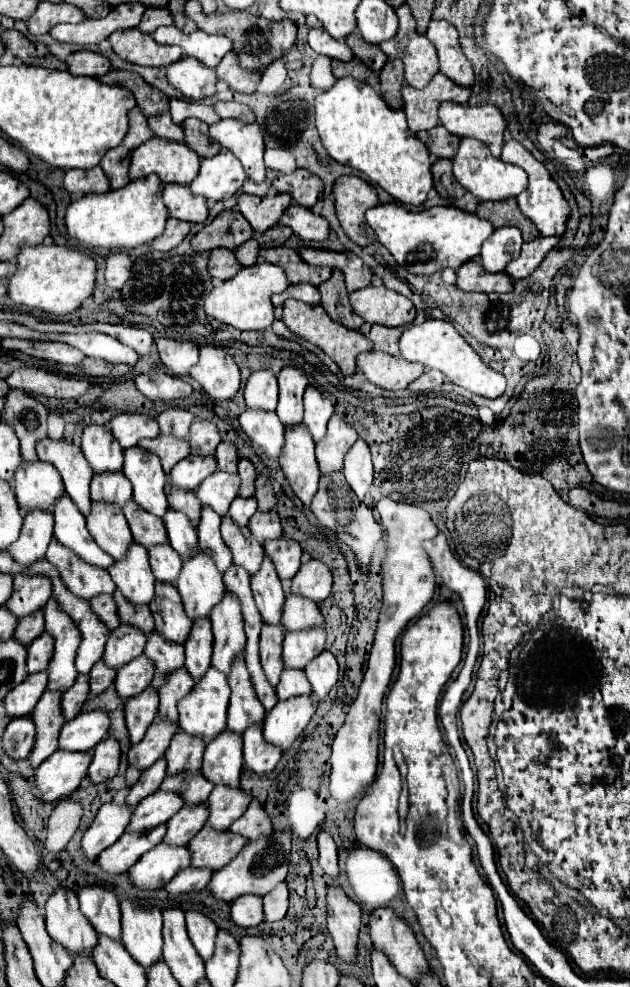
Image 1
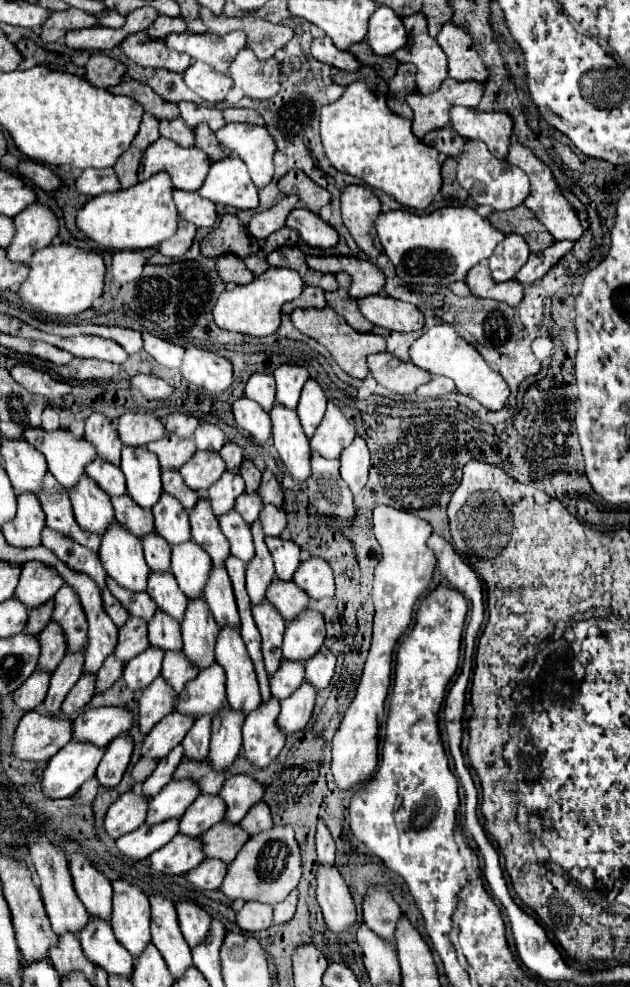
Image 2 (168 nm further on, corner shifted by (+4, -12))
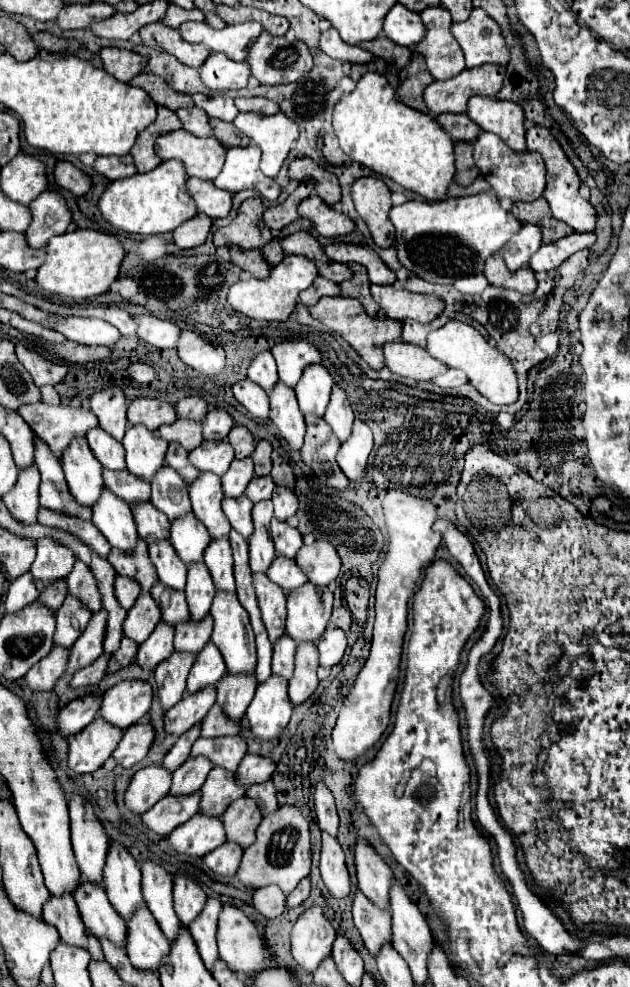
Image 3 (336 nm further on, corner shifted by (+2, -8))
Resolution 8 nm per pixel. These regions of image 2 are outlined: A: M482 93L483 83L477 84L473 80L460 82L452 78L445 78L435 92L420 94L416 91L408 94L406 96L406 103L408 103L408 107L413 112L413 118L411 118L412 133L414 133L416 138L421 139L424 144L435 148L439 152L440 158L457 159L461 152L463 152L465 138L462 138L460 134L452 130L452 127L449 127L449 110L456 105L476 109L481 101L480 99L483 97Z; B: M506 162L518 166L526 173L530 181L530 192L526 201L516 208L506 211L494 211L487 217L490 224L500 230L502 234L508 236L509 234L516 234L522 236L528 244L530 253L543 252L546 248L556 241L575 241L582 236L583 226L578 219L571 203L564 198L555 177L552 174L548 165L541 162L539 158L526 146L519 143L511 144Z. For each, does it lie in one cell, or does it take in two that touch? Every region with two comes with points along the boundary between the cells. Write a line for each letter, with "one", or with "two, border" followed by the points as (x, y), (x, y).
A: two, border (448, 127), (433, 129), (420, 138)
B: two, border (523, 203), (540, 222), (554, 240)

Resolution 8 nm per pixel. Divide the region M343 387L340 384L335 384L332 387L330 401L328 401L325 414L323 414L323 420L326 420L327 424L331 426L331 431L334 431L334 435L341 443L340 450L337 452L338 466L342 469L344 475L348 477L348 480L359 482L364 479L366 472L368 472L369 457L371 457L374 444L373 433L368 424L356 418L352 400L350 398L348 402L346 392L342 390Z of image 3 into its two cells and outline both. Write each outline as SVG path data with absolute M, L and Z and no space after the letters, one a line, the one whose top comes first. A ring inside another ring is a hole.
M340 384L332 387L328 407L323 414L323 420L326 420L327 424L331 426L331 431L334 431L334 435L340 440L340 443L346 441L352 433L352 426L356 419L352 400L350 398L348 402L346 392L342 390L343 387Z
M354 419L352 433L341 443L337 452L337 464L348 480L359 482L364 479L373 444L373 433L368 424L361 419Z

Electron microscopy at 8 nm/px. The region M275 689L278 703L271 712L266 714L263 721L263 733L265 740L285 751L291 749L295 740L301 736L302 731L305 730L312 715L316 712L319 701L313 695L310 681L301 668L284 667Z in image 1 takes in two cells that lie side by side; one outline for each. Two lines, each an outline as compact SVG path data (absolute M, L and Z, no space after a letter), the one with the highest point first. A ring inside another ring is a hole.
M284 667L275 689L278 701L312 693L310 681L308 681L305 671L301 668Z
M313 693L278 701L263 721L264 739L282 751L291 749L309 724L318 704Z

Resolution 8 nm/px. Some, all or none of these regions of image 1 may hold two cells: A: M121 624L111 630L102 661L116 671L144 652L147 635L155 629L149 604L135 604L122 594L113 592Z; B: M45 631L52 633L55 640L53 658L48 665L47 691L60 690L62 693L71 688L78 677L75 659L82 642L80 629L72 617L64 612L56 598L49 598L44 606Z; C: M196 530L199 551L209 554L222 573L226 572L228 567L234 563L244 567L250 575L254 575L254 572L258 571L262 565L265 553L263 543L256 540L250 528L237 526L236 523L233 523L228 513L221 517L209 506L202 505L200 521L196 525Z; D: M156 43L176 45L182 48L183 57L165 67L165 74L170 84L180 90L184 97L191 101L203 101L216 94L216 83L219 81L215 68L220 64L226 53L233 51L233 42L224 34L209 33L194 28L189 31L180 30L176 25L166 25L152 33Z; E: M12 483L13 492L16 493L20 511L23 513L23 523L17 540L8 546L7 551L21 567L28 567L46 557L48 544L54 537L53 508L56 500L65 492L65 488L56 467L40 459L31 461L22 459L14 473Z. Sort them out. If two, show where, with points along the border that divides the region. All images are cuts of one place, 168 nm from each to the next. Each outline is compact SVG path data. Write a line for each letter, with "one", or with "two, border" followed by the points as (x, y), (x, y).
A: two, border (121, 623), (136, 625), (146, 635)
B: one
C: two, border (222, 517), (220, 520), (220, 534), (230, 550), (233, 562)
D: two, border (183, 57), (195, 57), (214, 68)
E: two, border (52, 512), (49, 510), (33, 509), (23, 513)

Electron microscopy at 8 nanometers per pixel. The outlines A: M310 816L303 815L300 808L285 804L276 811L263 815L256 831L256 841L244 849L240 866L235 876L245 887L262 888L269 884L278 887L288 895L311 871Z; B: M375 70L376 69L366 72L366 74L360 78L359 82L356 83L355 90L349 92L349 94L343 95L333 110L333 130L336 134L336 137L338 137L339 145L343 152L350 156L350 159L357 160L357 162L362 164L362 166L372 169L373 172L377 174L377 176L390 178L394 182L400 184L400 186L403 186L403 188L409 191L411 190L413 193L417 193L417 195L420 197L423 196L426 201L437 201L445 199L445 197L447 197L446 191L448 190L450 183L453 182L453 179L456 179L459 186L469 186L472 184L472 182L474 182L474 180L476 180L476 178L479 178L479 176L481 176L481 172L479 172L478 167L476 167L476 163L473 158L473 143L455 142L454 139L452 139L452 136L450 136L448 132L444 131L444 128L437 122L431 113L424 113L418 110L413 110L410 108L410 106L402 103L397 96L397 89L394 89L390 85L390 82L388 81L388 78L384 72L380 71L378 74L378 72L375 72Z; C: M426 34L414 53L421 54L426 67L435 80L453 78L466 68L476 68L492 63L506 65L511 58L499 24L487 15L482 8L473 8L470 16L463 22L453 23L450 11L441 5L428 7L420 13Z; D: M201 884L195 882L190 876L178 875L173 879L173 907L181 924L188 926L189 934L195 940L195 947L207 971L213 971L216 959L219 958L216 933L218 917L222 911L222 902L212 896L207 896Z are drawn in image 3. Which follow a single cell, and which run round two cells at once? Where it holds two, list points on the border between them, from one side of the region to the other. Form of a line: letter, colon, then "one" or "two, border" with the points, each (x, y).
A: one
B: two, border (456, 142), (454, 144), (455, 178)
C: two, border (452, 22), (450, 30), (461, 48), (466, 67)
D: two, border (207, 896), (203, 908), (188, 926)

